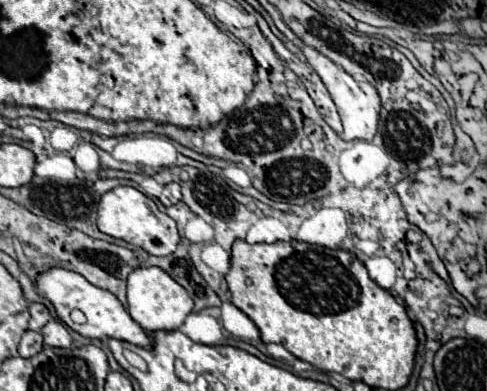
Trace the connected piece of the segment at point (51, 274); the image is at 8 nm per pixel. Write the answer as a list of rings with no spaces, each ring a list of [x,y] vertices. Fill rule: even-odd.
[[[50,267],[50,269],[40,271],[36,275],[34,287],[36,287],[38,295],[42,295],[44,299],[48,299],[54,305],[56,315],[70,329],[74,329],[76,333],[80,333],[84,337],[90,337],[90,339],[114,337],[114,339],[122,339],[122,341],[128,341],[128,343],[134,343],[134,345],[140,345],[140,347],[152,347],[152,341],[150,341],[148,333],[138,323],[134,323],[130,319],[130,315],[122,307],[122,303],[110,291],[104,291],[104,289],[88,283],[82,275],[78,275],[74,271],[68,271],[68,269],[60,269],[60,267]],[[72,309],[80,309],[86,315],[84,325],[78,325],[78,323],[70,321],[70,311]]]

